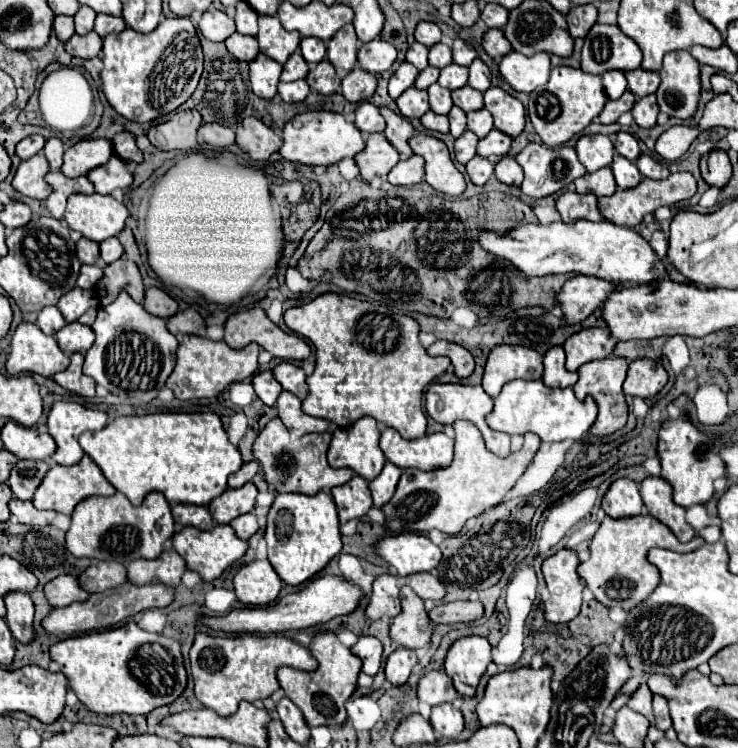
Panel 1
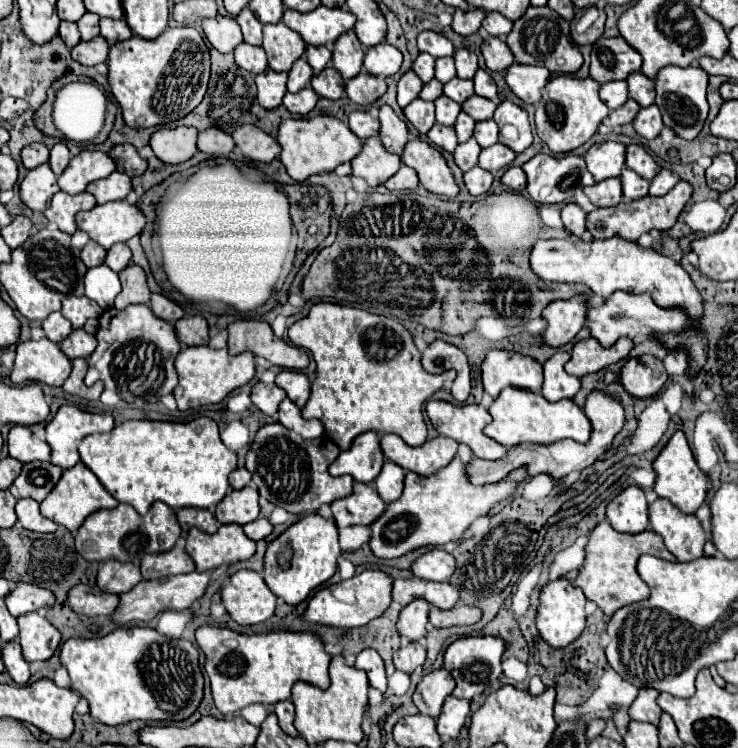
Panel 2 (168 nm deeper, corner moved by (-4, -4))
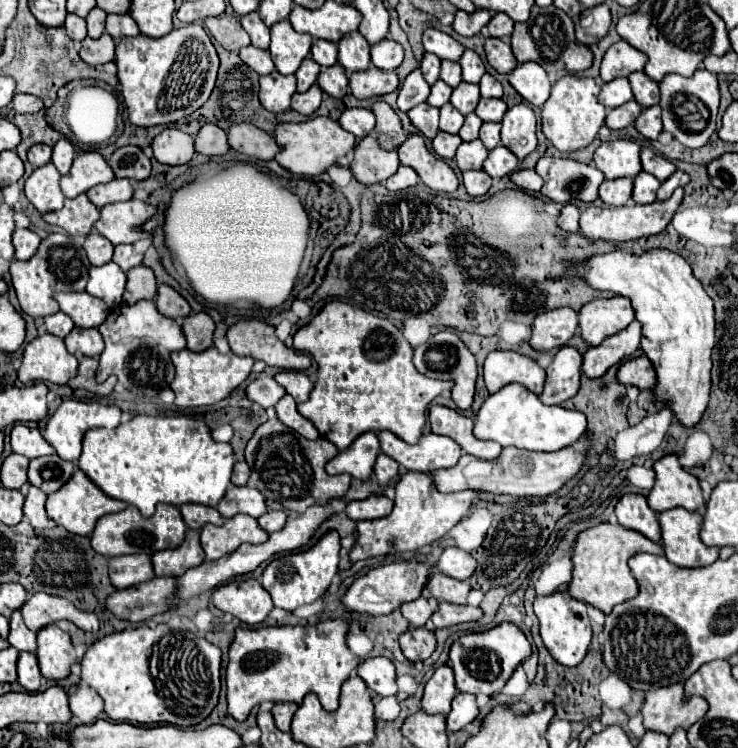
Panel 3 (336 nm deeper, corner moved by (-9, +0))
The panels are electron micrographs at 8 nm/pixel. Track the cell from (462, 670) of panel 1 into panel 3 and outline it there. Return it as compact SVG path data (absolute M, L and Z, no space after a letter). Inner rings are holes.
M503 622L485 632L463 634L457 642L453 642L447 664L455 672L455 684L459 692L469 692L469 694L481 692L493 696L497 690L505 686L513 670L529 656L531 656L531 644L525 638L525 634L515 624Z

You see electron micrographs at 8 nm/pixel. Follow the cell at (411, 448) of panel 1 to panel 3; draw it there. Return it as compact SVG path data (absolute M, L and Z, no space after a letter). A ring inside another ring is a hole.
M383 430L377 434L381 442L381 452L397 460L407 470L433 472L439 468L451 468L461 458L461 446L451 438L441 434L425 434L417 444L407 444L393 432Z

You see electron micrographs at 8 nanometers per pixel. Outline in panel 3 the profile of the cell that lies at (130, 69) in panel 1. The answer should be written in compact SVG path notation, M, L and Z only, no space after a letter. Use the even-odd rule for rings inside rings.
M197 22L175 28L157 40L143 34L135 38L121 38L115 50L115 64L129 120L137 126L149 128L177 122L205 104L215 86L219 58L207 32ZM179 52L181 62L177 62Z

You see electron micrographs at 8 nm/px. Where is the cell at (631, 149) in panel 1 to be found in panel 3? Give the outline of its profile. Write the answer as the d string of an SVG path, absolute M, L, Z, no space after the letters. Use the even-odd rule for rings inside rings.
M641 148L641 164L643 164L645 172L653 174L659 180L667 180L677 170L671 160L663 158L653 148Z

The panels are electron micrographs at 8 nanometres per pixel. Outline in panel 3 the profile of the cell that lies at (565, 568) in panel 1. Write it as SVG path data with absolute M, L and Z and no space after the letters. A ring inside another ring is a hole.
M557 592L557 594L545 594L541 598L535 598L533 610L539 620L539 632L543 644L547 646L551 656L563 666L577 666L585 658L587 648L591 644L591 624L587 616L587 604L571 598L567 592Z

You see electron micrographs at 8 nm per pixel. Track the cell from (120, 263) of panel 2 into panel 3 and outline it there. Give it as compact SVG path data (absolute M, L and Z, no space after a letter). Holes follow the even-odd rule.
M121 244L121 246L115 246L115 254L113 254L113 262L121 266L123 272L129 272L131 268L139 266L143 260L143 254L135 252L135 248L131 244Z

